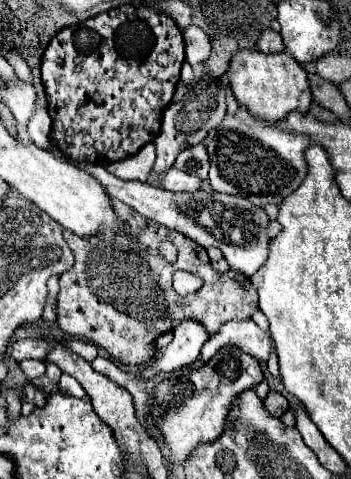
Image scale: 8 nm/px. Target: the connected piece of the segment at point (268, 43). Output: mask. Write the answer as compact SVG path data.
M267 28L267 30L261 32L261 36L257 40L257 50L267 52L267 54L269 52L283 52L283 40L275 30Z

